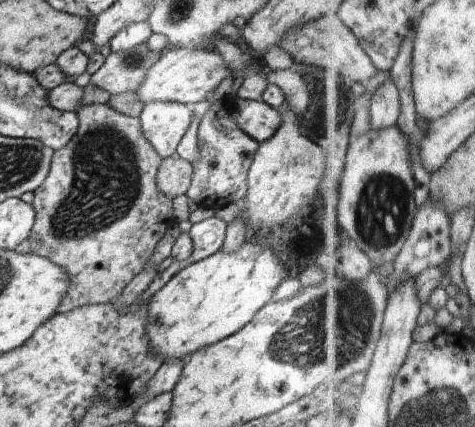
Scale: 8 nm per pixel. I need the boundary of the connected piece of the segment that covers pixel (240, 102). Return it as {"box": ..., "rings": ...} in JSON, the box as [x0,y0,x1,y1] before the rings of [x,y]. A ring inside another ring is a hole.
{"box":[232,97,280,143],"rings":[[[235,97],[232,101],[232,117],[236,125],[258,143],[264,143],[280,127],[280,112],[260,100]]]}

